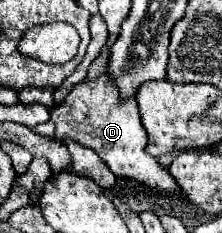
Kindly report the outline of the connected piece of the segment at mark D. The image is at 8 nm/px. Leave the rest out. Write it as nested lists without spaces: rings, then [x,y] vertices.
[[[101,75],[93,83],[79,83],[71,89],[71,93],[65,97],[63,103],[55,105],[51,111],[51,121],[43,125],[35,125],[31,131],[43,135],[43,137],[53,137],[53,139],[71,139],[81,143],[83,147],[93,149],[105,165],[123,179],[137,181],[151,191],[157,191],[161,195],[169,195],[175,199],[175,203],[185,205],[181,199],[181,189],[171,177],[171,173],[149,153],[145,153],[147,145],[147,133],[143,133],[141,125],[141,115],[137,109],[135,97],[129,101],[119,99],[119,91],[109,85],[109,75]]]

